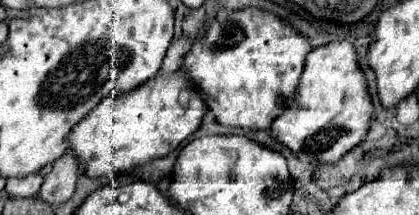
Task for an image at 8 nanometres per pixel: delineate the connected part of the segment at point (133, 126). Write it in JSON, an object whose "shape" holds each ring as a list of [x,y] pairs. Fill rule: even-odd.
{"shape":[[[181,70],[171,74],[157,74],[139,88],[119,96],[101,100],[85,120],[69,134],[71,152],[81,160],[87,176],[109,176],[127,172],[133,166],[143,166],[153,158],[167,156],[185,138],[189,138],[203,122],[207,104],[191,78]],[[181,90],[189,90],[187,106],[181,104]]]}

